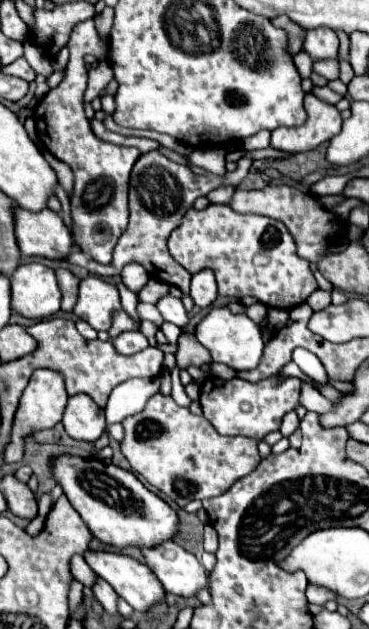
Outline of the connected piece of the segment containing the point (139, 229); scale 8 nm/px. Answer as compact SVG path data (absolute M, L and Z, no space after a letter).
M157 150L141 154L131 170L131 182L129 182L129 226L113 250L113 260L109 264L97 264L93 258L87 258L87 254L81 254L81 252L73 252L65 260L77 266L83 266L91 274L99 274L99 276L119 274L127 262L139 262L141 266L145 266L151 278L173 284L187 294L191 274L169 254L167 238L171 230L179 226L185 212L193 206L195 198L207 196L211 190L225 186L227 182L231 186L239 186L245 180L249 168L251 168L251 160L241 158L239 168L235 172L225 172L223 176L215 176L215 174L197 176L191 172L189 166L177 164Z

